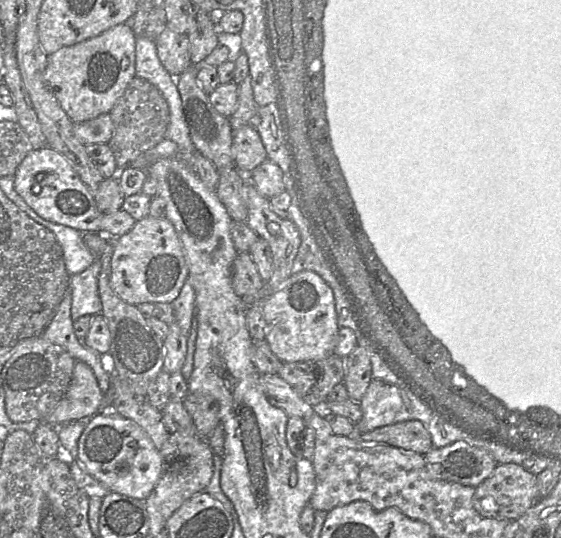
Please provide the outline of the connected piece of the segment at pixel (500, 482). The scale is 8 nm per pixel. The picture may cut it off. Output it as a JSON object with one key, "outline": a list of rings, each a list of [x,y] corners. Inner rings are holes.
{"outline":[[[498,464],[490,477],[475,488],[473,507],[484,518],[514,521],[539,499],[535,475],[516,464]]]}

